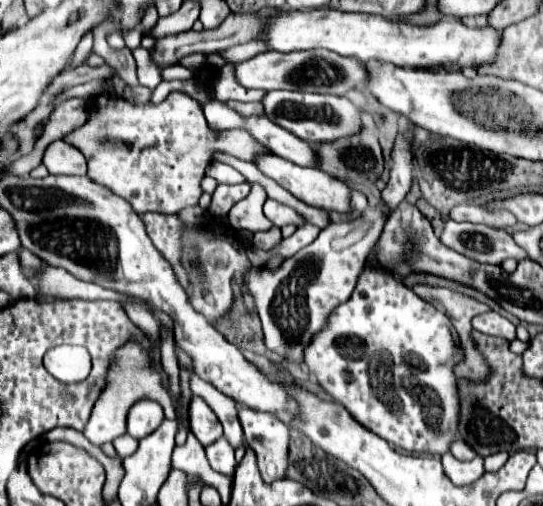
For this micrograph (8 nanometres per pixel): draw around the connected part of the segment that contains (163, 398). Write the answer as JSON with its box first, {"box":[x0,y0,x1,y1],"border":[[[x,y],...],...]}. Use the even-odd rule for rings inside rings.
{"box":[83,343,175,447],"border":[[[129,343],[123,345],[117,353],[115,353],[115,363],[111,367],[111,373],[107,375],[107,389],[105,393],[101,393],[99,401],[95,403],[91,417],[83,429],[83,435],[97,447],[101,447],[103,443],[113,441],[115,437],[125,433],[125,419],[127,419],[127,411],[133,403],[141,401],[141,399],[155,399],[163,409],[165,409],[165,417],[171,419],[175,417],[175,409],[173,409],[173,399],[171,395],[167,395],[167,391],[161,385],[159,373],[151,367],[151,359],[149,353],[137,345],[137,343]]]}

